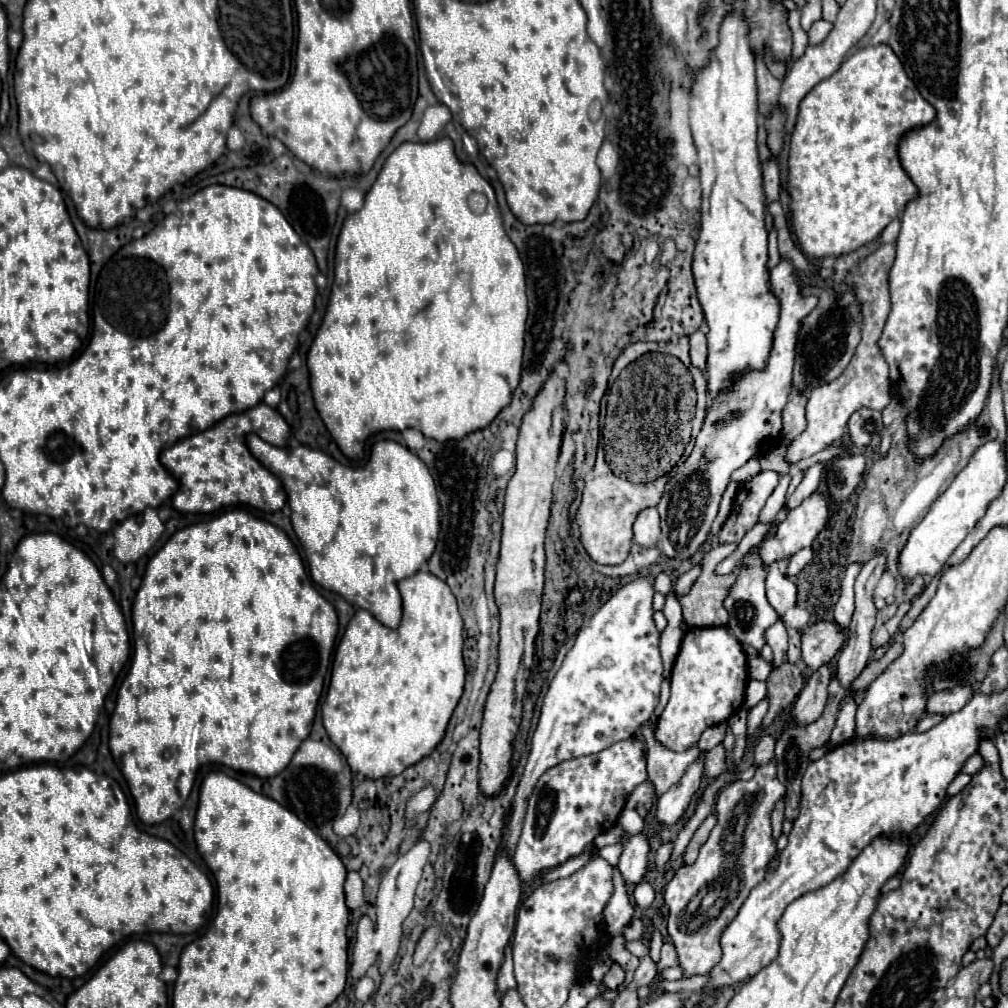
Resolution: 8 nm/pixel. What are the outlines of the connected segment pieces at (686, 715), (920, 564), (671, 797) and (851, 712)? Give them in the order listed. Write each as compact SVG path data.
M691 627L681 641L681 649L671 671L671 697L681 707L663 709L655 725L655 733L653 733L655 739L671 751L679 751L679 753L687 751L699 741L701 733L707 727L725 723L737 709L743 707L745 687L747 687L747 657L741 643L733 637L733 633L727 627L695 627L695 629Z
M999 441L985 443L981 449L977 449L977 453L971 457L969 465L955 477L955 481L949 485L949 489L931 505L925 519L911 531L909 541L899 557L899 569L907 581L911 581L917 575L923 577L923 573L937 575L941 571L941 565L949 559L949 555L957 549L957 545L967 537L969 529L973 529L973 525L981 519L981 513L985 513L985 505L989 505L989 501L993 501L993 497L997 497L997 493L1001 493L1001 485L1005 485L1005 465L1007 465L1005 445L1001 445Z
M703 755L689 765L687 773L681 777L681 781L677 785L673 785L665 795L661 795L657 799L653 819L659 827L675 825L683 817L685 809L689 807L691 797L695 795L695 791L701 785L701 777L703 777L703 761L701 759L703 759Z
M847 697L841 705L841 713L837 717L837 725L831 733L831 743L833 745L841 745L845 741L851 741L855 737L855 711L857 705L851 697Z

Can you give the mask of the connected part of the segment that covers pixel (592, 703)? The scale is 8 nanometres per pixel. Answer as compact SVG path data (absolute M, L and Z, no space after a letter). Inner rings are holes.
M641 577L623 585L579 631L573 649L553 677L511 805L511 823L503 835L509 855L513 855L523 829L527 799L545 769L581 755L599 753L613 743L629 739L653 715L663 681L659 631L653 623L653 583L655 577Z

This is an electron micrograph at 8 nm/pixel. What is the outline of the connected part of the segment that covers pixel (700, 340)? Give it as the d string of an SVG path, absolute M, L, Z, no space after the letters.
M703 331L693 333L689 357L691 357L691 363L693 363L697 369L707 371L707 339L705 339L705 333L703 333Z

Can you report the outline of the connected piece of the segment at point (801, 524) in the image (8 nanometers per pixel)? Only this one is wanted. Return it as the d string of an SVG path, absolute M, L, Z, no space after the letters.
M825 495L807 497L797 509L791 509L771 541L761 543L761 559L771 565L781 559L789 559L803 547L809 547L819 531L827 523L827 501Z

